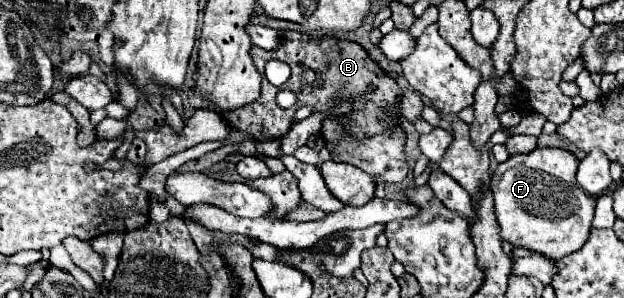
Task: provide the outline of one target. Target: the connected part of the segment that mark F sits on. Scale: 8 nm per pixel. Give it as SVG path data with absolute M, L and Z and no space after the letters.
M535 148L529 154L511 156L503 164L499 164L491 176L489 188L495 196L495 214L501 226L501 240L507 240L515 248L521 246L539 252L551 260L559 260L571 252L577 252L589 238L595 210L595 198L583 192L583 188L575 180L577 164L579 160L563 148Z

